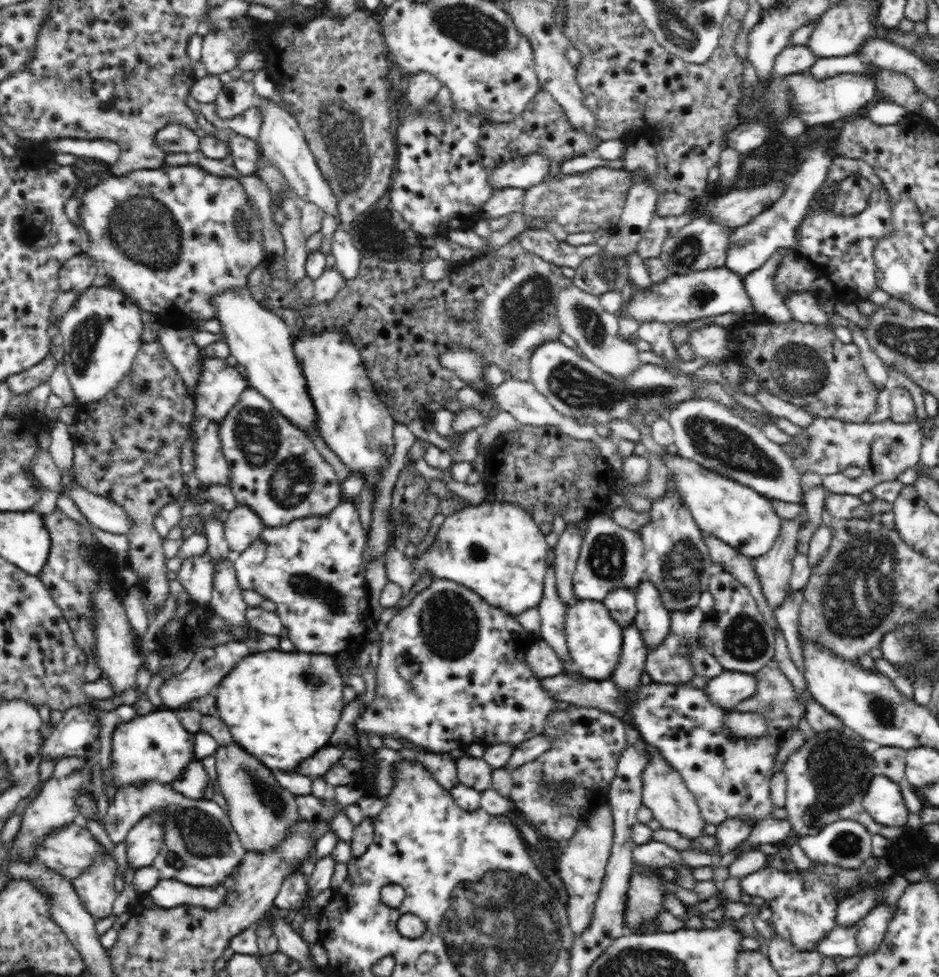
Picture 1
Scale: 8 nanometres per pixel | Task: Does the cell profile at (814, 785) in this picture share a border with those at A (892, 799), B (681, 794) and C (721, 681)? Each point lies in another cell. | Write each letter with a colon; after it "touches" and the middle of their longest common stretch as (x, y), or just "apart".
A: touches (863, 797)
B: apart
C: apart

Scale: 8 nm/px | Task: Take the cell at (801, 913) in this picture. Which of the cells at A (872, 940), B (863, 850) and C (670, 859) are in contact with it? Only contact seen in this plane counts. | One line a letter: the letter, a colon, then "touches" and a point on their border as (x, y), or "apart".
A: touches (823, 937)
B: touches (836, 865)
C: apart

